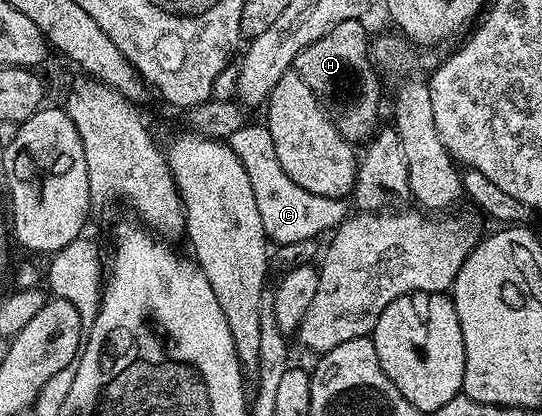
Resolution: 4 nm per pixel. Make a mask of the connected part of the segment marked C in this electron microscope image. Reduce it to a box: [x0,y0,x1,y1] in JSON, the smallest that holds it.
[226,123,349,244]

